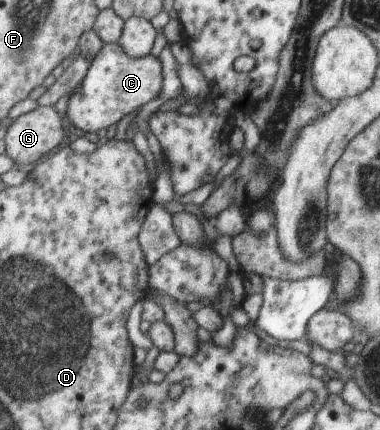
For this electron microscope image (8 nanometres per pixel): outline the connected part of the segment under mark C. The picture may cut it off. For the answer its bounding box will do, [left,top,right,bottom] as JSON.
[67,43,160,133]

